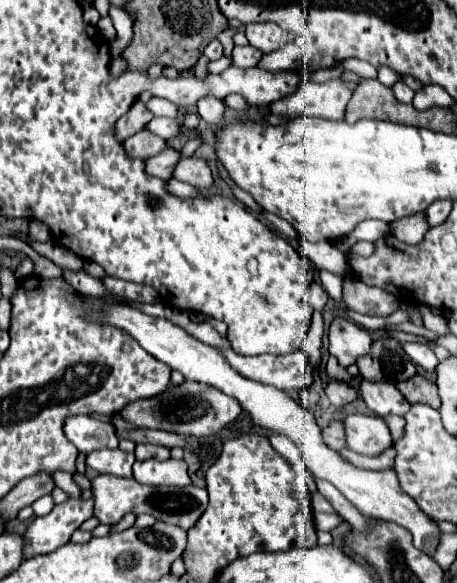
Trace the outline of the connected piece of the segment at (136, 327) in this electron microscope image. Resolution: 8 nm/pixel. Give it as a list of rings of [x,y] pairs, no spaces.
[[[75,293],[75,299],[79,299],[83,303],[83,307],[81,307],[83,313],[81,315],[83,315],[85,321],[99,323],[99,325],[109,325],[109,327],[115,327],[119,331],[125,331],[147,353],[151,353],[155,359],[163,361],[171,369],[181,371],[185,379],[213,385],[215,389],[219,389],[219,391],[235,397],[237,401],[241,401],[241,407],[249,411],[249,415],[253,417],[253,421],[257,425],[267,427],[267,429],[271,429],[279,435],[291,437],[301,447],[307,469],[315,477],[331,481],[343,493],[343,497],[347,497],[363,515],[383,519],[383,521],[391,521],[391,523],[397,523],[397,525],[405,527],[413,535],[413,545],[419,551],[423,551],[427,555],[435,553],[435,549],[439,545],[441,529],[427,513],[423,513],[423,509],[419,509],[415,499],[401,489],[395,469],[363,471],[363,469],[357,469],[351,463],[343,461],[337,451],[327,449],[327,445],[323,445],[323,439],[319,437],[321,429],[317,427],[315,417],[307,409],[303,409],[295,399],[291,399],[289,395],[285,395],[283,391],[279,391],[271,385],[261,385],[261,383],[251,381],[251,379],[247,379],[239,373],[233,373],[233,369],[227,365],[225,357],[215,347],[209,347],[209,345],[201,343],[199,339],[189,335],[185,329],[173,325],[171,321],[161,319],[161,317],[145,315],[139,309],[133,309],[129,305],[123,305],[123,303],[109,305],[103,299],[83,295],[83,293]]]

